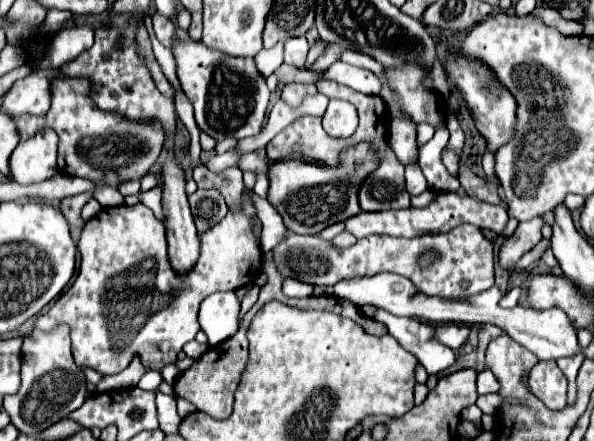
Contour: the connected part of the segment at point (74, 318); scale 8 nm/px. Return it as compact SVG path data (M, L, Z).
M243 193L243 209L237 213L227 213L225 219L201 235L201 257L189 275L181 279L169 265L163 225L145 205L137 203L133 207L119 205L101 209L99 215L85 223L85 229L77 243L77 249L81 253L81 269L75 283L65 295L55 301L55 305L45 315L37 319L37 329L51 331L57 327L57 323L67 323L71 327L75 363L79 367L91 367L103 375L121 373L133 357L139 357L145 367L155 371L169 363L175 363L183 345L187 341L193 341L201 330L198 322L199 303L211 293L245 287L259 275L261 249L251 229L253 215L255 209L249 197Z

